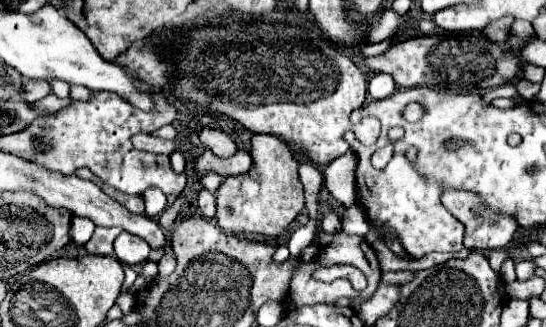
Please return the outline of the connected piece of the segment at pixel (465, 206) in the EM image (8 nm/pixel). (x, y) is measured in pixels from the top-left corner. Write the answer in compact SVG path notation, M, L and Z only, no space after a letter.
M446 188L440 200L466 226L464 246L468 250L500 250L512 240L518 228L512 218L484 208L474 192Z

